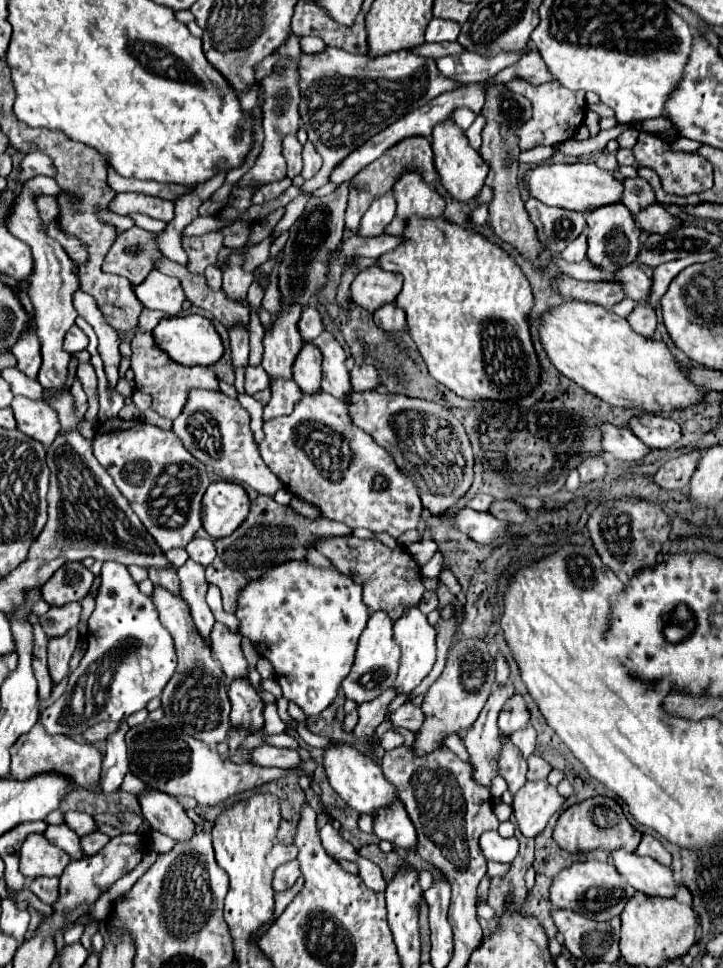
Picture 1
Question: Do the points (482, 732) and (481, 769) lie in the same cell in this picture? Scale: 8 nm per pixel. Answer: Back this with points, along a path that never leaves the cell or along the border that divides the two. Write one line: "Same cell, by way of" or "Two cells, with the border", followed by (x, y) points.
Same cell, by way of (481, 748)

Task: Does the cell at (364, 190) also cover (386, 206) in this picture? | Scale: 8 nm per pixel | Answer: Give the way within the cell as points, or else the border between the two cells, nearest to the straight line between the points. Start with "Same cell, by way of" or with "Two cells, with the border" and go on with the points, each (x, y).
Two cells, with the border (357, 234), (360, 228), (362, 217), (370, 208), (370, 205), (376, 199), (379, 199), (382, 195), (387, 195), (388, 193), (391, 193)

